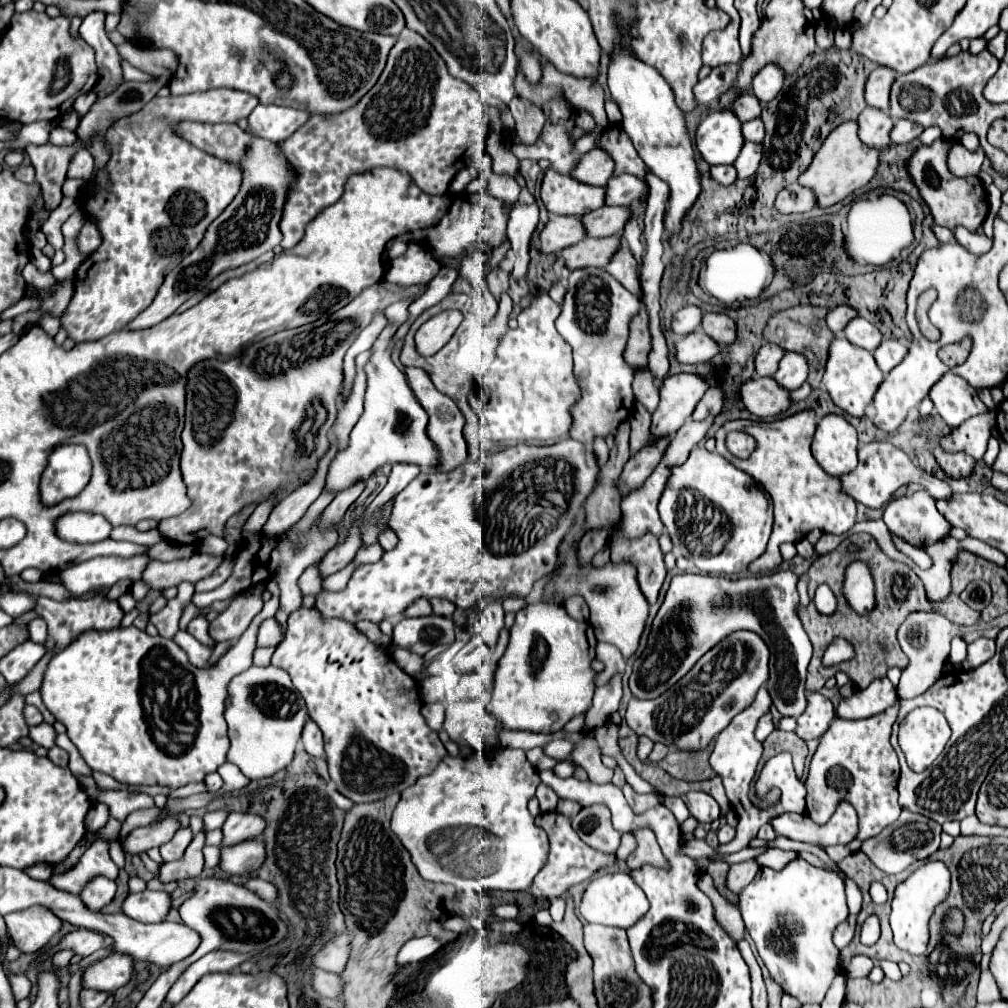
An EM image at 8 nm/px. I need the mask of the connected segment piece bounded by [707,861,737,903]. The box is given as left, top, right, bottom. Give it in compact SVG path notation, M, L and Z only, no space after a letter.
M710 861L709 867L707 867L707 873L713 877L713 881L715 881L715 885L717 885L717 889L729 899L729 901L737 901L737 897L725 887L725 875L727 875L729 870L729 865L723 861Z

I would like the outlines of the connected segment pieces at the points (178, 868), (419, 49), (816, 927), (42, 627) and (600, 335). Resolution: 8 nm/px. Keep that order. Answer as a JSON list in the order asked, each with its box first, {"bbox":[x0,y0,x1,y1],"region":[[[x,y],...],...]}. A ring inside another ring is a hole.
[{"bbox":[159,833,205,883],"region":[[[197,833],[193,837],[191,845],[187,847],[183,859],[173,861],[173,863],[163,863],[161,865],[161,873],[159,873],[161,883],[199,877],[201,871],[203,871],[203,865],[205,865],[205,859],[203,859],[203,841],[205,841],[205,835]]]},{"bbox":[279,29,489,251],"region":[[[403,29],[389,53],[385,71],[381,73],[379,81],[365,93],[365,97],[361,97],[359,105],[333,115],[311,115],[311,119],[297,133],[293,133],[293,137],[279,143],[289,163],[293,163],[293,167],[297,169],[297,181],[293,183],[279,225],[283,233],[281,247],[287,251],[303,239],[305,225],[315,219],[321,209],[341,199],[344,185],[351,175],[373,171],[377,167],[391,167],[409,175],[421,191],[429,195],[445,195],[449,191],[451,179],[463,167],[463,151],[469,147],[466,144],[469,135],[489,135],[489,123],[487,109],[479,99],[479,93],[471,85],[465,85],[465,81],[453,79],[453,75],[447,71],[445,61],[433,49],[433,45],[425,41],[425,37],[417,35],[417,31]],[[397,129],[407,131],[399,135]]]},{"bbox":[739,859,849,1003],"region":[[[793,859],[781,871],[761,867],[757,877],[739,893],[739,907],[745,927],[773,981],[801,1003],[821,1003],[833,977],[843,973],[839,949],[833,943],[835,927],[849,917],[841,877],[833,871],[815,867],[805,859]],[[781,917],[785,917],[785,921],[793,921],[793,925],[797,925],[797,933],[791,923],[781,925]],[[769,937],[773,937],[771,945]]]},{"bbox":[29,619,47,643],"region":[[[33,619],[29,623],[31,623],[31,627],[29,627],[31,639],[35,643],[45,643],[45,639],[47,639],[47,625],[45,625],[45,621],[43,619]]]},{"bbox":[557,267,641,445],"region":[[[593,267],[571,271],[561,307],[557,331],[573,347],[573,373],[581,385],[581,397],[577,405],[569,409],[569,415],[573,417],[569,437],[583,445],[593,445],[597,437],[615,437],[619,425],[631,413],[629,405],[625,405],[625,397],[633,395],[631,383],[639,369],[623,359],[623,351],[629,339],[629,321],[639,313],[641,303],[611,273]]]}]

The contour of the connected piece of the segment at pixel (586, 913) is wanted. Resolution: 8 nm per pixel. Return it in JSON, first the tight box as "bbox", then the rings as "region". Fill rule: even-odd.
{"bbox":[579,873,649,929],"region":[[[613,873],[613,875],[597,877],[589,883],[579,911],[589,923],[629,929],[649,911],[649,901],[647,901],[643,889],[637,883],[633,883],[629,873]]]}

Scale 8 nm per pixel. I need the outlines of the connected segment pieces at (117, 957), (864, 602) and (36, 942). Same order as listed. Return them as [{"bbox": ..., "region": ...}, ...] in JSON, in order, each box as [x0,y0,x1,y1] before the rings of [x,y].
[{"bbox":[83,953,135,991],"region":[[[111,953],[109,957],[93,963],[83,973],[83,987],[97,989],[97,991],[117,991],[119,987],[127,985],[135,975],[133,959],[125,957],[123,953]]]},{"bbox":[843,561,875,615],"region":[[[853,561],[843,581],[843,597],[857,615],[865,615],[875,609],[875,583],[867,563]]]},{"bbox":[5,905,63,953],"region":[[[33,905],[29,909],[9,913],[5,915],[5,923],[15,945],[23,953],[39,951],[63,927],[63,921],[57,915],[53,915],[51,909],[43,905]]]}]

